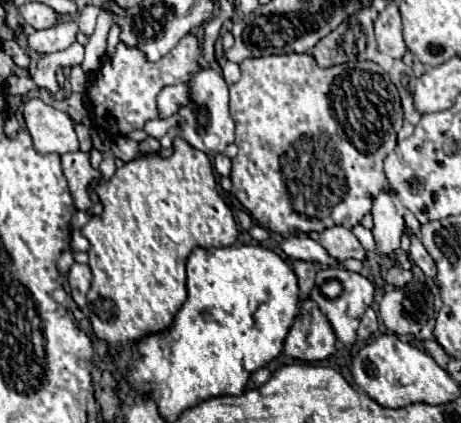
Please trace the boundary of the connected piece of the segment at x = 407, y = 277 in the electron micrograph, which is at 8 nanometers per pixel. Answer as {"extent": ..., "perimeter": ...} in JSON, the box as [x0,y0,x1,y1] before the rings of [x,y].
{"extent":[385,267,411,287],"perimeter":[[[391,267],[385,275],[385,281],[393,287],[403,287],[405,283],[411,281],[411,273],[409,271],[403,271],[401,267]]]}

